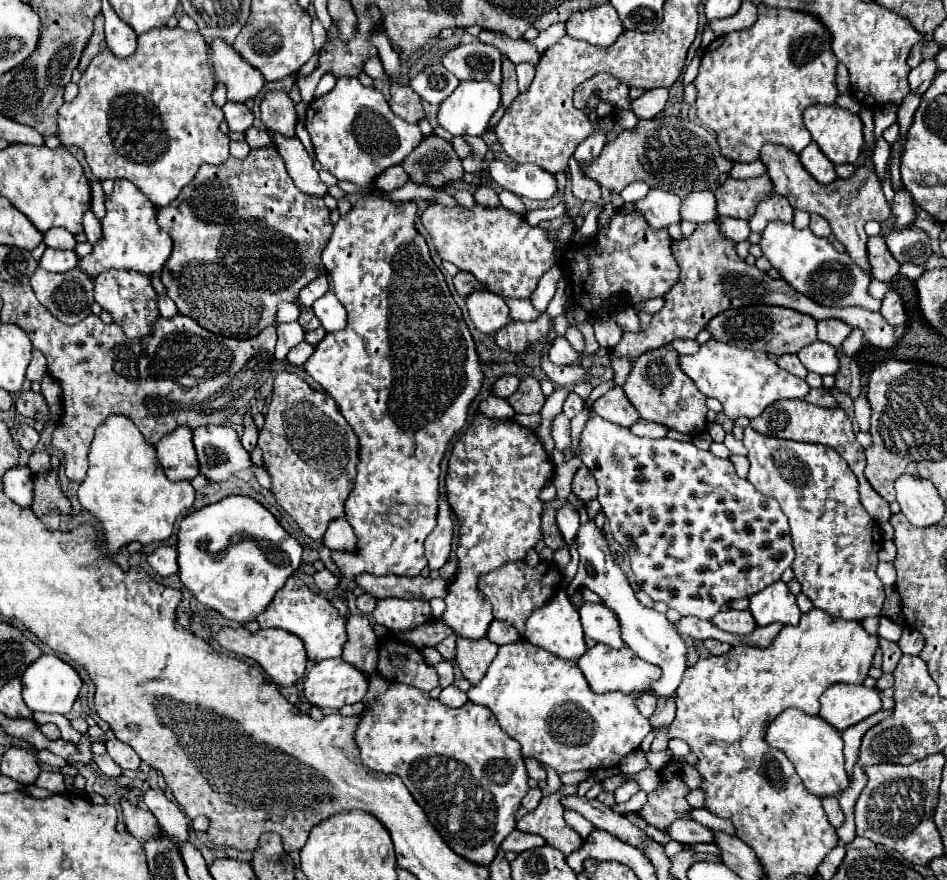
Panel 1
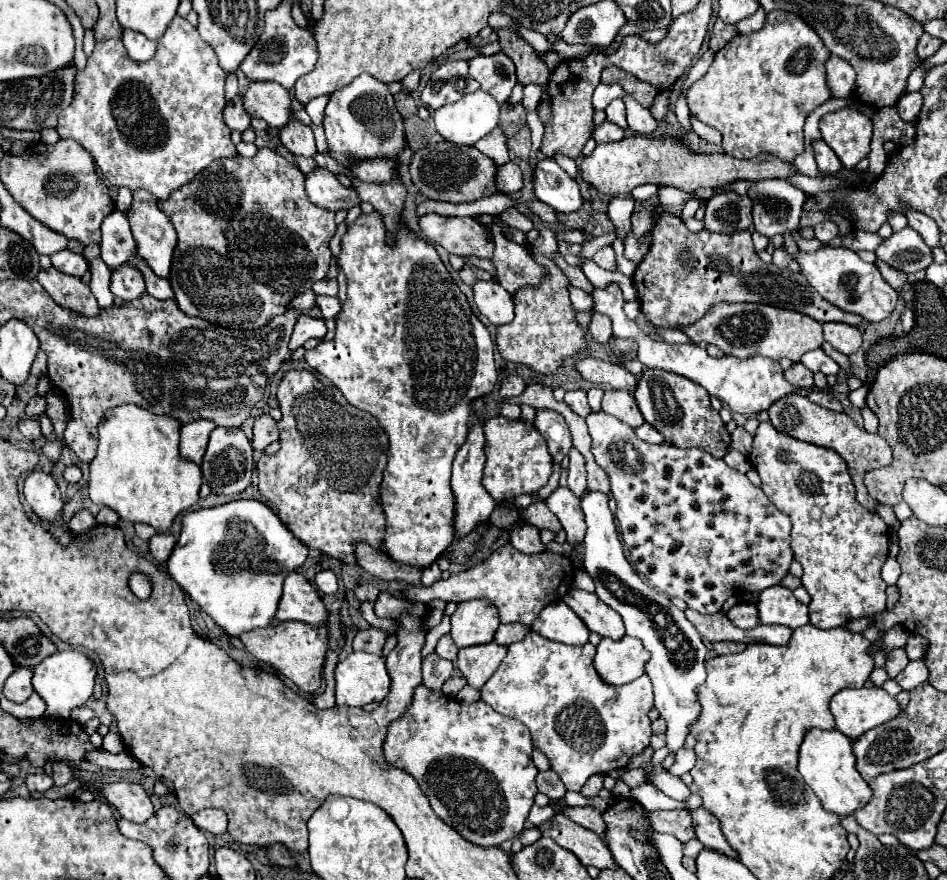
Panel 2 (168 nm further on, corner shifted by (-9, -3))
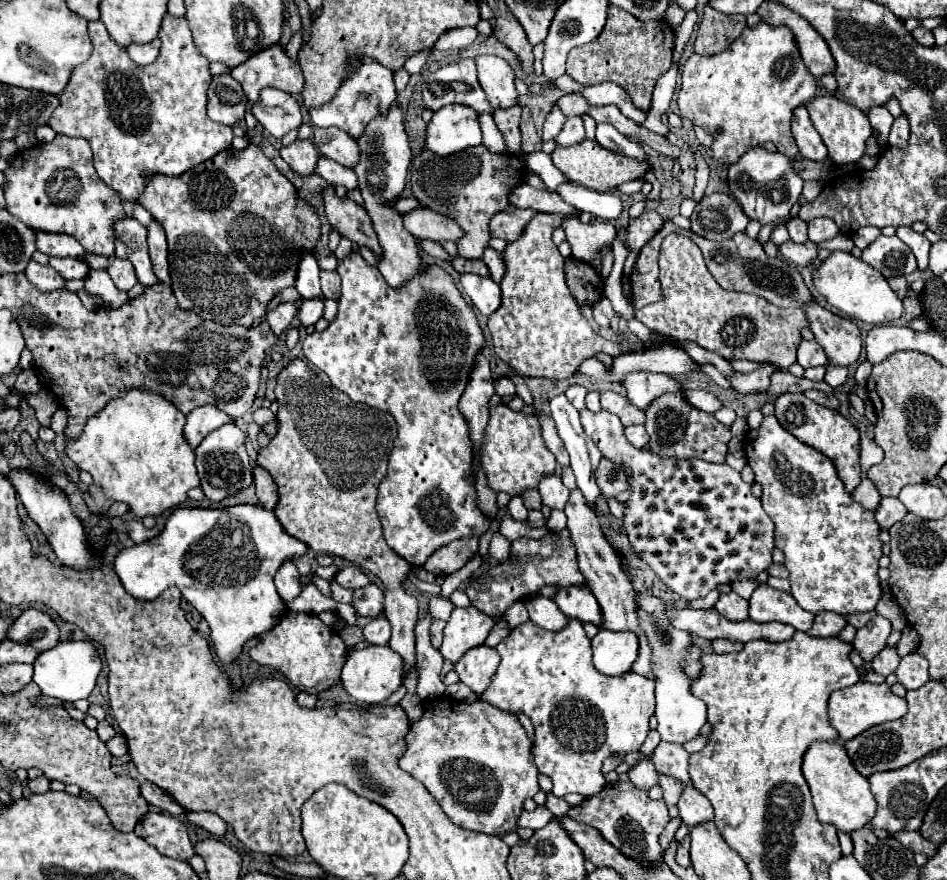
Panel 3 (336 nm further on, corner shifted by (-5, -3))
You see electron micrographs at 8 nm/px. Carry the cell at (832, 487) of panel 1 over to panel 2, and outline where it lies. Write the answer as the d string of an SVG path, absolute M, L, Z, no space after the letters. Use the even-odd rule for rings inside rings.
M762 422L756 430L750 462L762 478L762 490L772 504L786 512L792 520L792 548L794 558L802 564L802 586L812 596L810 624L816 628L838 628L864 616L876 616L886 610L886 582L880 576L882 564L888 558L888 528L884 520L866 510L858 500L846 462L836 452L800 442L772 428L770 422Z

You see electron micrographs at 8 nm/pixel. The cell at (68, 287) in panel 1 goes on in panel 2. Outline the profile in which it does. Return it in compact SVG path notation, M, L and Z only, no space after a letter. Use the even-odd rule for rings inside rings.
M48 268L48 270L42 270L36 276L36 280L62 308L68 308L82 316L96 316L100 312L90 286L84 284L82 278L74 278L58 272L56 268Z

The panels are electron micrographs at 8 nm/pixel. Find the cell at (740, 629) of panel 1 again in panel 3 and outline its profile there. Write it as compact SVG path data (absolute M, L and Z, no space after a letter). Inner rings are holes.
M728 592L728 594L720 594L718 602L714 604L714 608L728 620L744 620L748 618L748 600L744 600L742 596L738 596L736 592Z

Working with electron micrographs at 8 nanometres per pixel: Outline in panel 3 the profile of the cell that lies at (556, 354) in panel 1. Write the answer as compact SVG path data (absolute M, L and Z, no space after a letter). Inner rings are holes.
M632 372L622 378L622 386L628 392L628 400L638 406L640 410L646 410L652 400L656 400L662 394L678 394L684 390L682 382L668 374L652 374L652 372Z

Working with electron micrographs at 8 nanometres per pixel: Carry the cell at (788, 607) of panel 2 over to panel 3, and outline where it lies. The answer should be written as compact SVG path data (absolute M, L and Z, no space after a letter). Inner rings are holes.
M760 584L750 596L750 620L754 622L776 620L806 632L814 622L814 614L800 608L798 602L788 592L770 588L768 584Z

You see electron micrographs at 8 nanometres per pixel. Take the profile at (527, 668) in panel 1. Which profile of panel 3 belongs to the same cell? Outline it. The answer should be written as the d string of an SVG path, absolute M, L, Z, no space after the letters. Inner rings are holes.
M532 620L516 626L510 634L496 646L502 662L494 674L490 688L480 696L500 710L524 712L534 724L534 746L532 756L538 772L546 774L554 782L554 796L564 796L578 792L582 796L592 796L606 786L602 774L602 760L614 752L638 752L648 736L648 720L654 714L654 682L636 672L626 672L622 676L600 674L590 656L590 640L582 628L580 620L568 620L568 624L558 632L548 632L538 628Z

